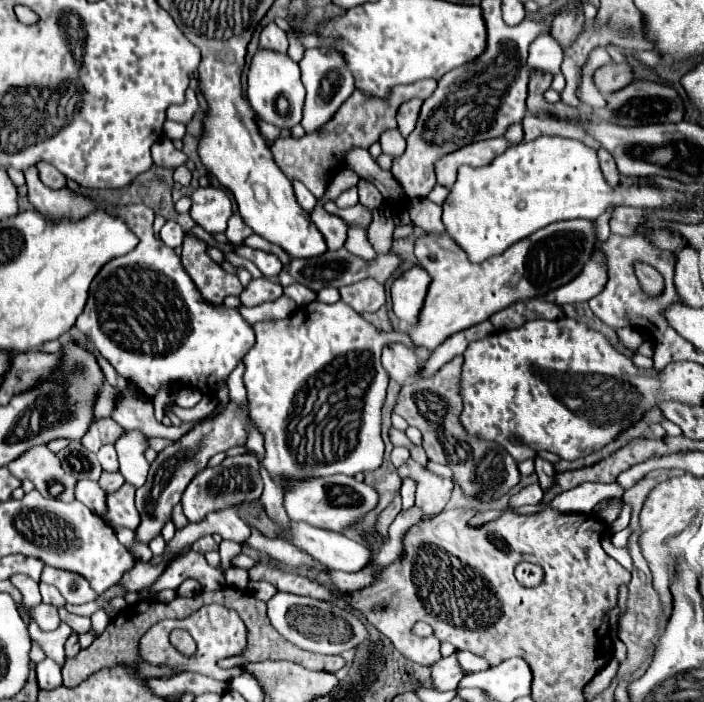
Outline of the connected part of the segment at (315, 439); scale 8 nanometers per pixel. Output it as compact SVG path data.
M312 301L300 307L290 319L262 321L254 325L256 345L246 353L244 387L248 391L250 419L264 435L266 461L262 465L270 471L276 483L282 485L286 477L328 477L328 475L356 475L374 471L382 465L384 443L380 437L380 409L386 399L390 377L380 363L382 349L390 343L402 343L412 349L421 361L432 351L415 347L412 339L402 331L384 333L358 315L350 305L338 301L332 305Z

